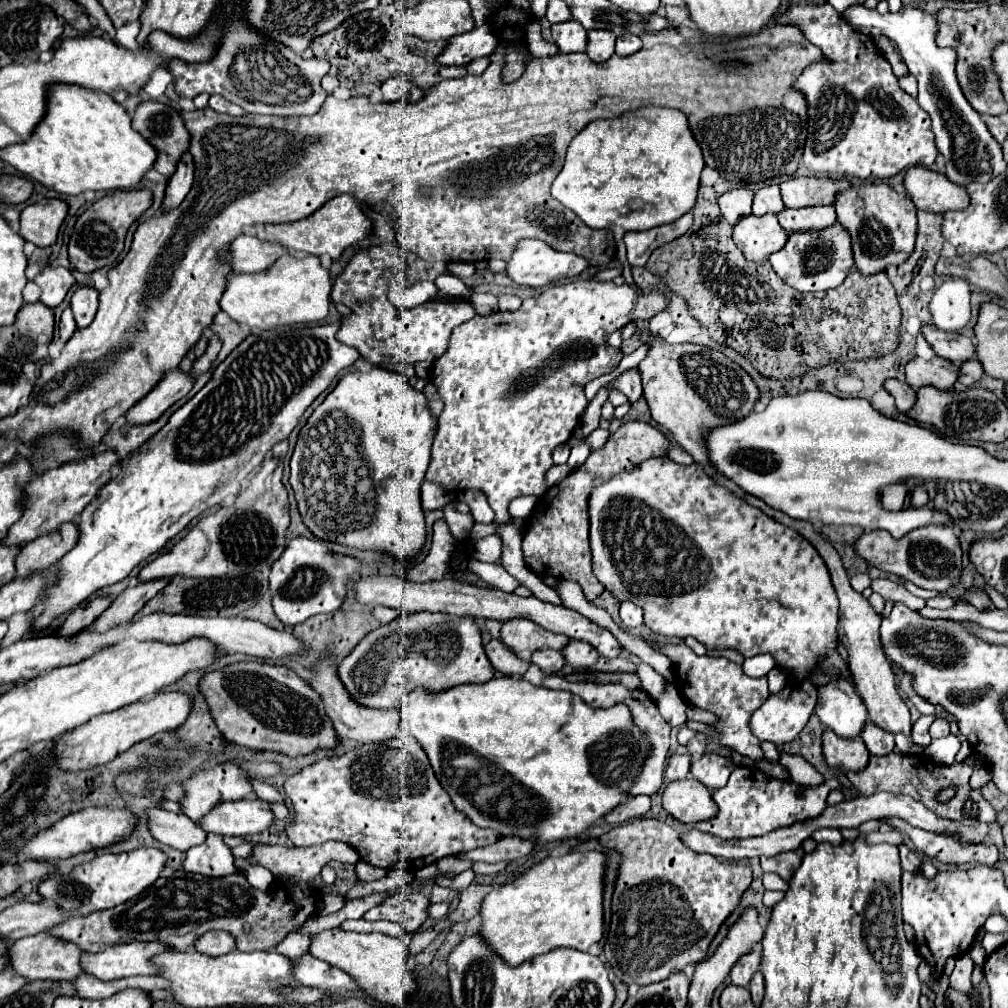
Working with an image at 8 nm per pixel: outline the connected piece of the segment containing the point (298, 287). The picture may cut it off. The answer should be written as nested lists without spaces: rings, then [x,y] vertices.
[[[284,255],[270,269],[252,275],[230,273],[226,279],[226,291],[220,299],[222,311],[226,311],[236,323],[250,327],[270,329],[278,325],[310,323],[320,321],[330,309],[332,279],[328,269],[322,267],[316,255],[306,255],[302,259]]]

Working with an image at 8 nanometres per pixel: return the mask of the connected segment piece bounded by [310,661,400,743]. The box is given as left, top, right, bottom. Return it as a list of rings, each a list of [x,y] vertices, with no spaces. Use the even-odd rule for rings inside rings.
[[[322,661],[314,667],[316,679],[310,681],[310,685],[322,695],[322,701],[326,705],[326,713],[332,719],[336,731],[340,733],[340,737],[344,739],[352,739],[352,741],[360,741],[360,743],[382,743],[388,739],[394,739],[400,733],[400,713],[396,709],[388,709],[388,711],[378,711],[378,709],[368,709],[368,707],[360,707],[356,705],[348,693],[344,693],[344,685],[340,683],[338,675],[336,675],[336,665],[332,665],[332,661]]]

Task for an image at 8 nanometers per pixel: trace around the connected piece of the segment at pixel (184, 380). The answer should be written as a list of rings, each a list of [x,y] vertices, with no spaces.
[[[172,369],[172,373],[166,373],[158,381],[158,385],[126,413],[126,419],[138,425],[156,421],[172,403],[188,395],[192,385],[194,385],[194,377],[190,373],[182,369]]]

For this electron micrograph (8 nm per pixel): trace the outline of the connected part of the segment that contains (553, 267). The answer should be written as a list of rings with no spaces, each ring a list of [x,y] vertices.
[[[524,239],[518,241],[512,259],[508,261],[508,277],[514,279],[514,283],[518,285],[530,285],[530,287],[542,287],[554,281],[562,281],[562,279],[570,279],[580,275],[584,269],[590,267],[590,261],[576,255],[576,253],[564,253],[564,251],[556,251],[550,245],[546,245],[544,241],[538,239]]]

